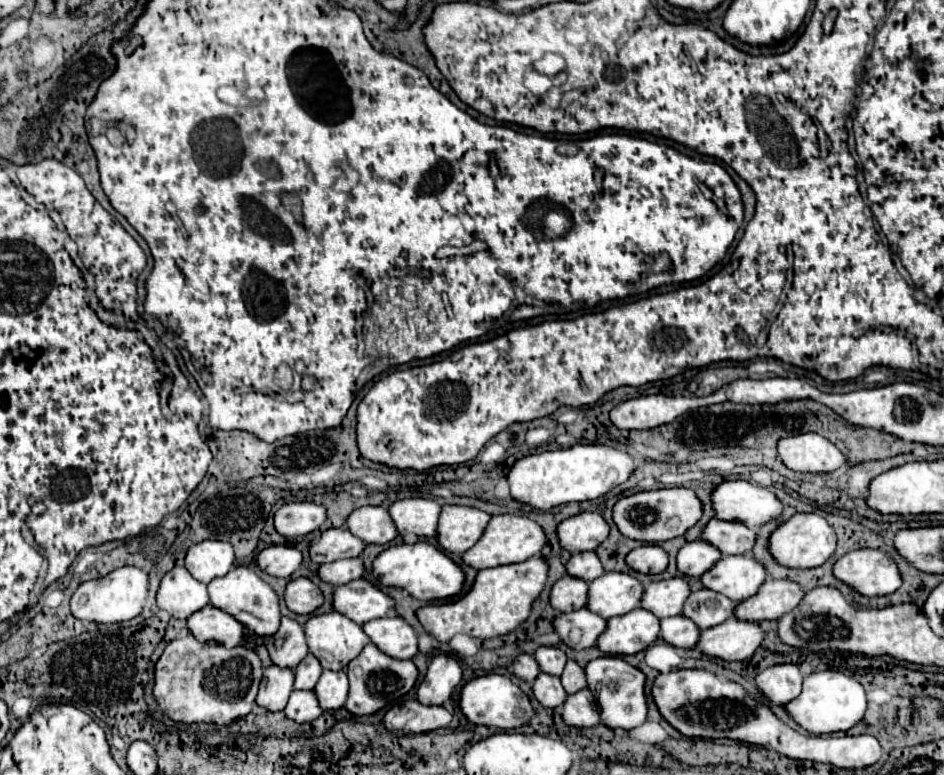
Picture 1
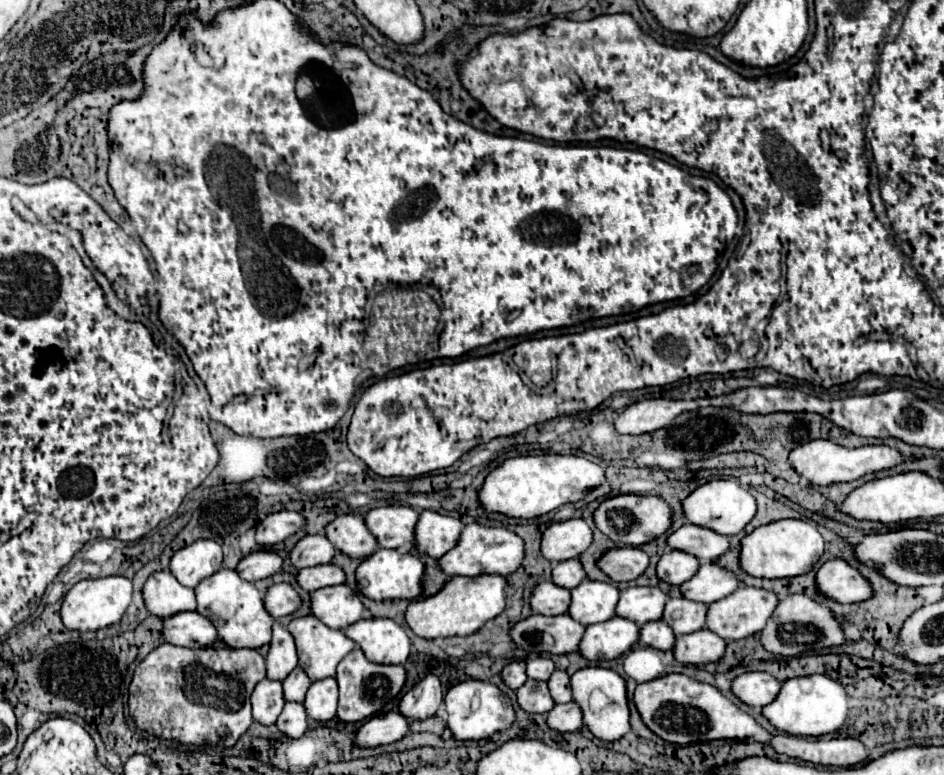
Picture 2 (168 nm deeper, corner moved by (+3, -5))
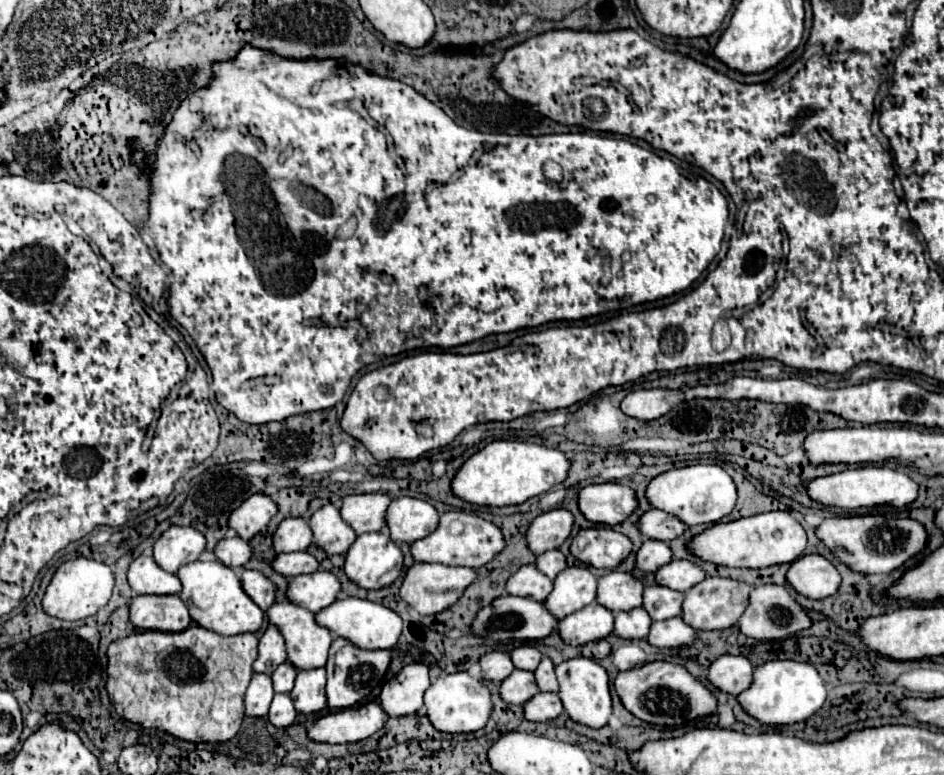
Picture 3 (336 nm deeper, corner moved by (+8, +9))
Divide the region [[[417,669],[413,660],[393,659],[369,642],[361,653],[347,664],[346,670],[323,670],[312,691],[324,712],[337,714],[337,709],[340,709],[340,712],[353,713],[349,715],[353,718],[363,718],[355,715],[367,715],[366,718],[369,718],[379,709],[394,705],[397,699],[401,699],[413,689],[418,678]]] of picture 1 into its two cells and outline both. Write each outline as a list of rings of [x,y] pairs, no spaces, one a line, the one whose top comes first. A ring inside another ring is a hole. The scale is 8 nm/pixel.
[[[373,643],[363,647],[361,653],[346,667],[346,675],[349,681],[347,702],[343,711],[349,711],[353,718],[363,718],[355,715],[367,715],[366,718],[377,713],[379,709],[394,705],[397,699],[409,693],[417,682],[418,668],[413,660],[393,659],[382,653]]]
[[[323,670],[312,691],[314,691],[322,711],[335,714],[338,713],[337,709],[340,709],[340,712],[343,711],[349,692],[346,670]]]

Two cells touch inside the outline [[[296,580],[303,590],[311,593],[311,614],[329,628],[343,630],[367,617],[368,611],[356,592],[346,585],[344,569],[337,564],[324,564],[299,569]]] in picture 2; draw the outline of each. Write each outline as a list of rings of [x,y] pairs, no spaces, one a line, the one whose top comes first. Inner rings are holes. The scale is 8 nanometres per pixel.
[[[331,563],[299,569],[296,580],[304,591],[311,593],[327,586],[346,584],[346,574],[342,567]]]
[[[346,584],[311,592],[311,614],[329,628],[343,630],[367,617],[368,611],[356,592]]]

